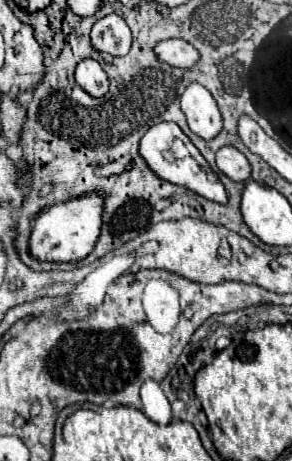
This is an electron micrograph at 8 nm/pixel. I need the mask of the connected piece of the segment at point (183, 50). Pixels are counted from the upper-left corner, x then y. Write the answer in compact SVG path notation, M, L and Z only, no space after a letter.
M163 40L153 50L161 62L173 68L189 70L199 60L199 52L185 40Z

